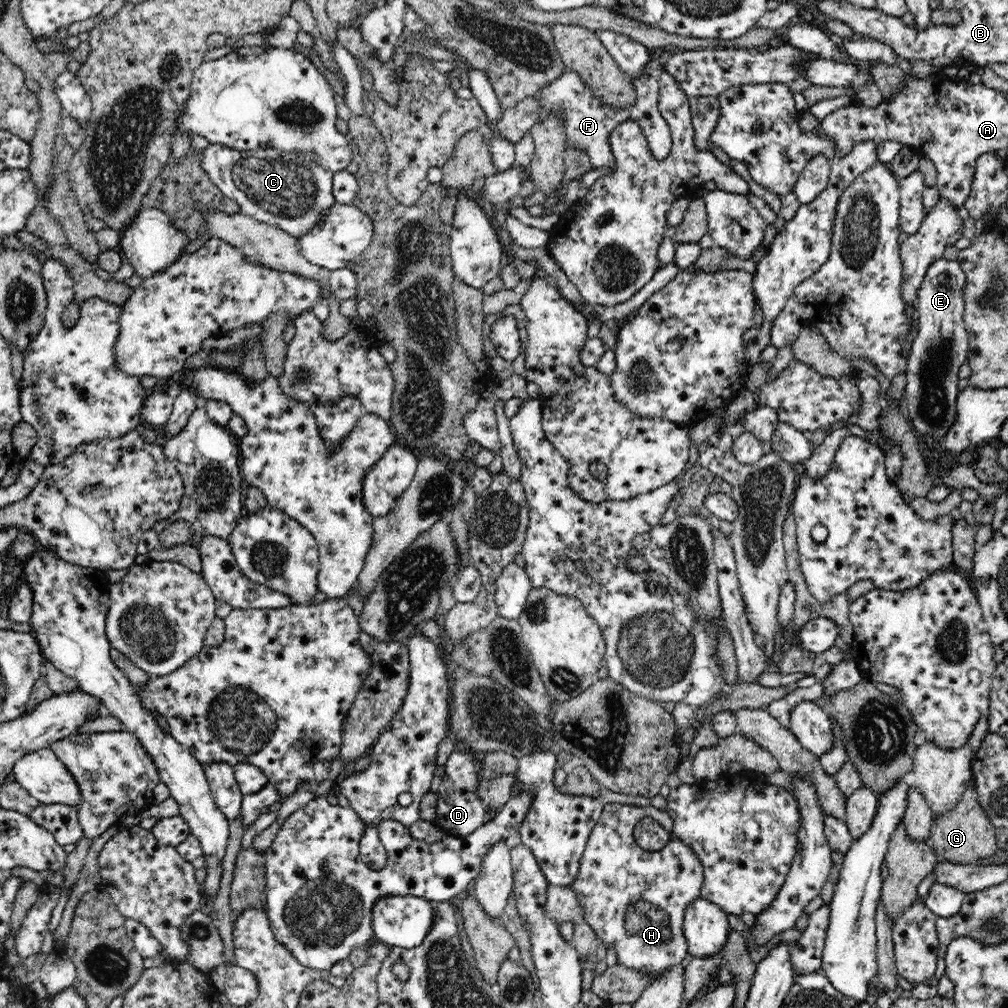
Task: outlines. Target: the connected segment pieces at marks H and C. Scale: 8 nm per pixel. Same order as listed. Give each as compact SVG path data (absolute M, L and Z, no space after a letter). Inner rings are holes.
M606 803L580 861L580 872L574 880L575 891L580 906L583 906L585 922L596 932L596 936L606 947L613 946L617 962L635 968L640 972L649 972L652 979L662 974L668 966L674 966L689 958L688 943L682 933L684 908L700 897L703 882L703 864L698 855L680 839L672 837L674 832L672 817L666 811L650 805L640 807L634 804ZM641 818L654 818L669 833L666 846L656 851L646 851L633 838L633 830Z
M220 144L208 145L200 150L200 167L208 175L208 179L218 187L226 198L236 201L240 207L240 213L250 216L262 223L272 224L283 229L284 232L298 238L308 228L321 220L325 211L328 211L336 203L332 195L332 172L322 169L314 161L298 156L299 154L283 154L272 148L238 152L228 146Z

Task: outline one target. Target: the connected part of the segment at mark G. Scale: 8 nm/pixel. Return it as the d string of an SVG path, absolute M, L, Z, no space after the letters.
M968 782L964 794L960 796L958 804L954 804L954 808L932 817L929 834L928 843L938 857L954 864L978 864L979 860L992 856L997 849L996 827L981 807L974 782Z

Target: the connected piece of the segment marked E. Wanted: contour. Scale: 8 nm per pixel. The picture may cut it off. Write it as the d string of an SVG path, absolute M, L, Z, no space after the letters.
M957 259L934 260L918 288L915 306L918 332L905 370L906 404L913 428L923 439L944 436L956 420L956 398L961 391L958 372L966 364L970 352L970 335L964 322L965 288L967 276Z

